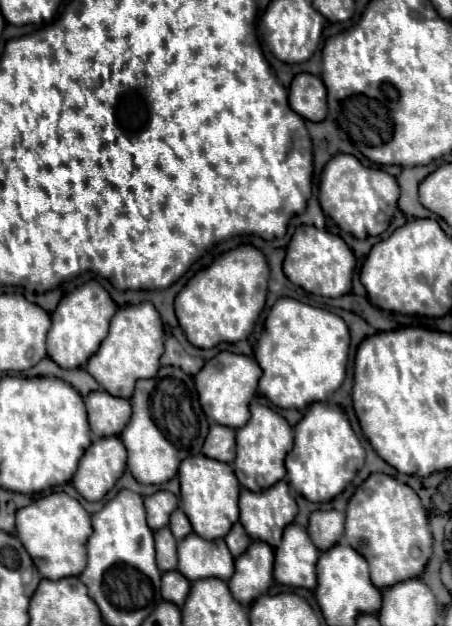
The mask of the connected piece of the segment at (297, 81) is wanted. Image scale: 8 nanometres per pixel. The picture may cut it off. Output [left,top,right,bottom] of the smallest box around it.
[289,72,327,122]

